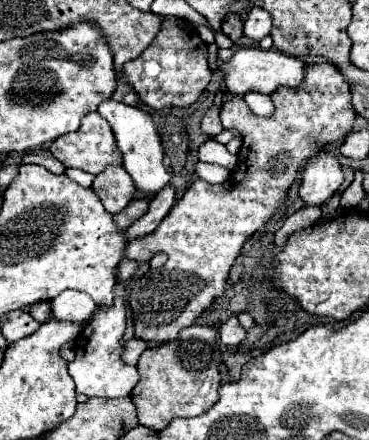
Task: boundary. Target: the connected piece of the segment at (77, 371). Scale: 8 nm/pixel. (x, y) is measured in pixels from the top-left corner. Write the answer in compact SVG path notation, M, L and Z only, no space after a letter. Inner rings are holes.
M122 261L118 265L118 283L114 293L114 305L110 309L98 309L92 315L92 323L78 335L78 351L76 359L68 363L68 373L76 383L76 393L84 393L88 397L126 397L132 393L132 389L138 383L138 371L136 367L128 367L122 363L122 335L126 329L126 309L124 309L124 283L130 281L136 275L136 261Z

